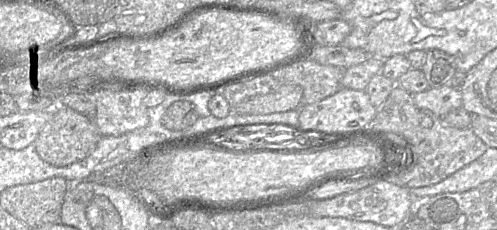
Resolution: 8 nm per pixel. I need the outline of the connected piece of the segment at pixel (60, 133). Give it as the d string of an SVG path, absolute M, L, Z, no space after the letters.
M56 106L52 117L45 124L35 140L35 148L39 156L53 166L68 166L83 160L97 147L101 135L96 125L85 115L69 108Z

